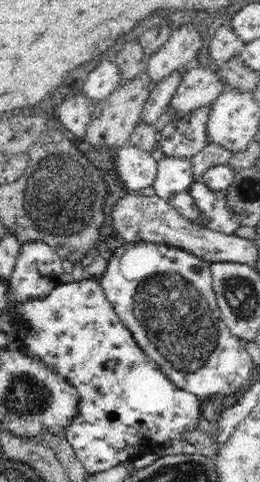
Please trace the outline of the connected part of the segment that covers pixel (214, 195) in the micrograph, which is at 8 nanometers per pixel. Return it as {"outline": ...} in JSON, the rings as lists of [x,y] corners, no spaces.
{"outline":[[[193,178],[185,192],[192,197],[196,205],[198,217],[196,222],[204,228],[234,235],[234,232],[242,226],[230,206],[227,190],[214,190],[202,178]]]}

